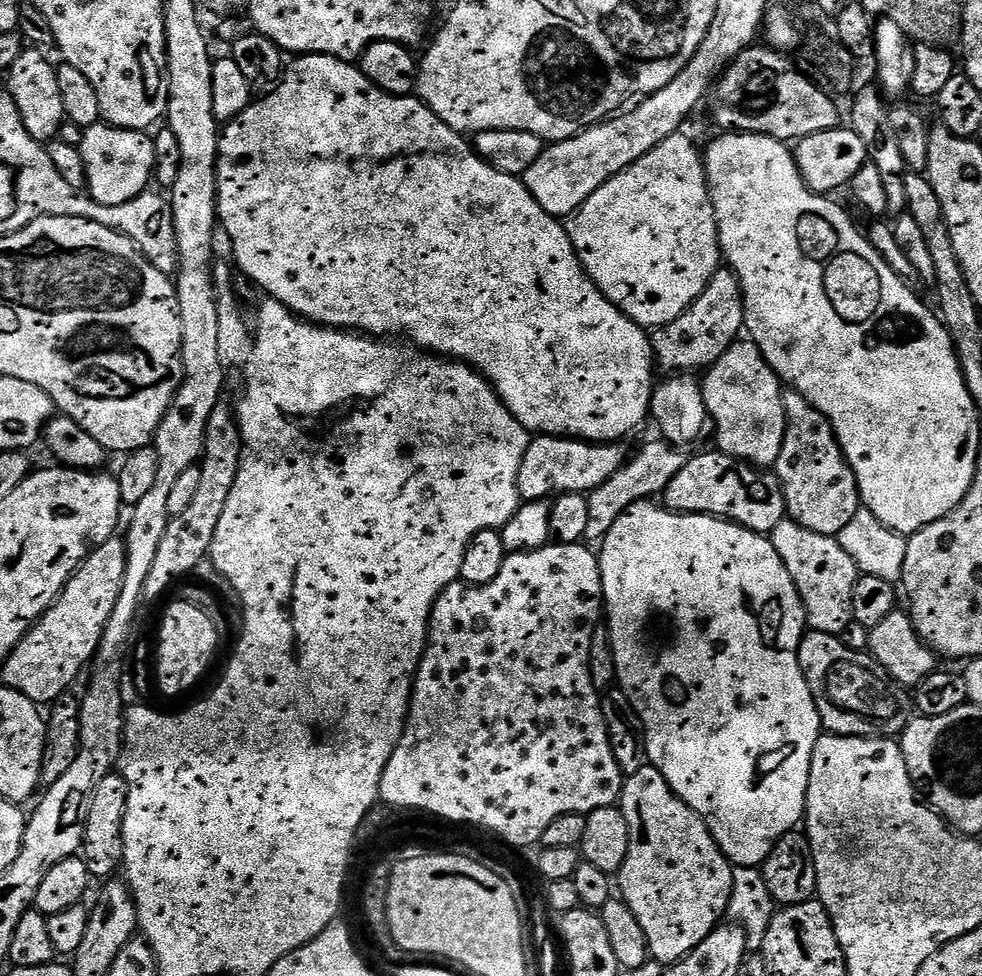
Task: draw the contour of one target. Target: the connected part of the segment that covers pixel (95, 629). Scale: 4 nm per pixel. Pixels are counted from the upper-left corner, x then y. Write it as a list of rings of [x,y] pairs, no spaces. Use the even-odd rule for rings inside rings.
[[[113,538],[105,544],[97,544],[80,563],[80,569],[68,580],[67,586],[60,592],[58,599],[44,611],[44,615],[32,625],[32,628],[18,642],[18,646],[2,665],[3,683],[15,692],[21,692],[27,700],[37,705],[51,705],[58,697],[65,695],[76,680],[76,675],[84,668],[88,659],[97,655],[100,639],[106,622],[114,610],[118,594],[122,588],[126,560],[126,544],[123,539]]]

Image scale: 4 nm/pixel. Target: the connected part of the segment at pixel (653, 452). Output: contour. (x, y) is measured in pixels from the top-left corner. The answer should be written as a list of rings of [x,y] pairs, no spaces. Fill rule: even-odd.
[[[662,438],[655,439],[646,443],[634,459],[631,457],[623,467],[619,468],[613,478],[587,495],[589,525],[586,526],[585,541],[601,541],[622,513],[640,500],[651,499],[655,497],[654,494],[661,495],[666,486],[677,476],[678,471],[682,470],[688,457],[687,453]]]

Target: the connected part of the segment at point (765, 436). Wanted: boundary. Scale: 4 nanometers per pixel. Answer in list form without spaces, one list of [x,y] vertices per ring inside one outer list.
[[[737,342],[731,344],[726,354],[722,354],[722,358],[707,369],[705,376],[708,377],[702,380],[704,405],[708,408],[711,427],[716,427],[719,451],[737,456],[747,464],[755,464],[757,468],[771,469],[784,445],[784,392],[776,371],[764,361],[764,355],[756,349],[755,344]]]

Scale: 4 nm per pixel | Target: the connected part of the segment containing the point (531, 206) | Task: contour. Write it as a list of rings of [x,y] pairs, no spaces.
[[[311,54],[301,55],[293,59],[290,67],[280,77],[279,84],[267,93],[265,100],[257,99],[249,104],[247,110],[232,120],[223,129],[220,137],[220,151],[216,162],[216,214],[219,227],[226,235],[232,239],[232,256],[236,259],[236,264],[264,291],[271,299],[279,304],[284,304],[288,311],[294,316],[299,316],[313,324],[327,326],[329,328],[339,328],[341,330],[351,330],[357,334],[367,334],[372,338],[396,338],[392,336],[409,336],[413,340],[411,343],[417,349],[423,350],[428,354],[435,354],[440,358],[451,358],[457,362],[463,362],[479,372],[496,393],[500,395],[500,400],[510,410],[530,434],[543,434],[545,436],[562,436],[565,438],[575,438],[586,440],[598,444],[623,441],[623,436],[628,436],[640,423],[649,419],[652,410],[652,393],[654,391],[654,379],[652,380],[652,368],[654,369],[654,357],[652,355],[652,342],[649,333],[640,325],[635,324],[629,316],[622,314],[614,302],[610,302],[596,289],[595,282],[584,273],[584,267],[580,265],[578,254],[572,245],[572,239],[568,237],[567,227],[557,217],[552,216],[530,194],[530,190],[524,185],[523,179],[519,176],[511,176],[505,172],[500,172],[493,168],[488,161],[481,156],[477,156],[461,133],[455,132],[446,122],[442,122],[424,105],[423,100],[415,95],[391,96],[384,92],[378,86],[371,84],[364,77],[363,72],[355,63],[346,60],[337,60],[335,56],[313,56]]]

